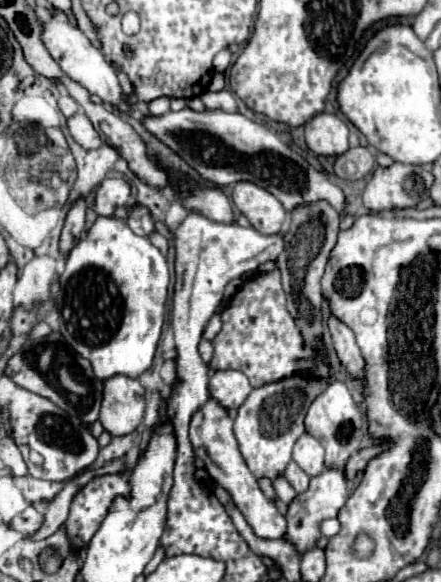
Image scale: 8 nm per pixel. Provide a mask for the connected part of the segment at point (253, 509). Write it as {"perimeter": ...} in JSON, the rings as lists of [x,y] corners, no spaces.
{"perimeter":[[[210,397],[210,401],[206,401],[206,405],[202,405],[202,409],[198,409],[198,413],[194,413],[194,417],[190,421],[192,451],[196,457],[200,457],[204,461],[204,469],[216,481],[216,485],[224,487],[230,493],[232,501],[242,511],[248,525],[252,525],[256,535],[266,537],[266,539],[280,539],[286,533],[286,519],[278,513],[278,509],[260,491],[256,477],[250,473],[250,469],[238,449],[238,441],[232,433],[232,423],[234,421],[230,419],[228,411],[222,405],[218,405],[218,401],[214,401],[214,397]]]}

